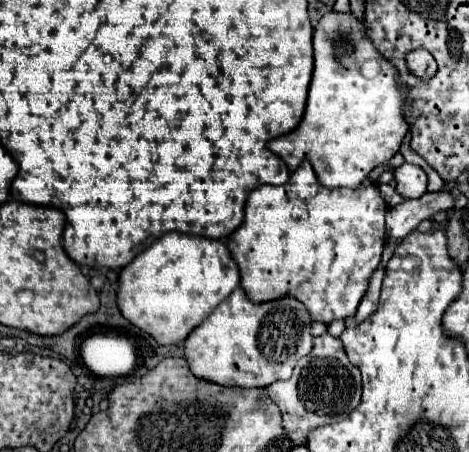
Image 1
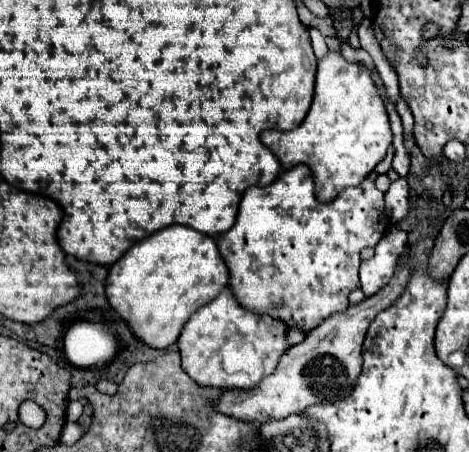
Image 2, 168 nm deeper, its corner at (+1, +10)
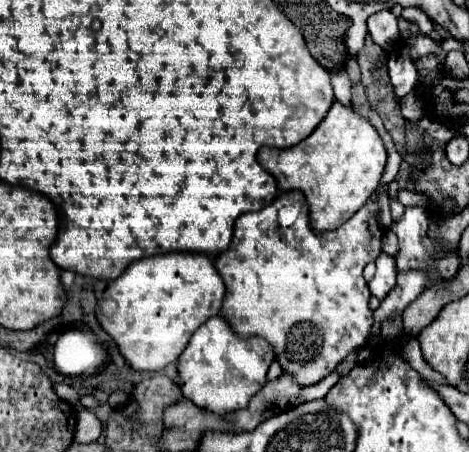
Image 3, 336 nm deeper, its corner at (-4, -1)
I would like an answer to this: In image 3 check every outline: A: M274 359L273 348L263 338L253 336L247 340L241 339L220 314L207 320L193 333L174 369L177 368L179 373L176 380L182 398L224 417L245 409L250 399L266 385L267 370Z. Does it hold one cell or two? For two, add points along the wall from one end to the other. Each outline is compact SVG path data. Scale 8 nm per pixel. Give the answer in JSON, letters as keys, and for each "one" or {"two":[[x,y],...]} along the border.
{"A":"one"}

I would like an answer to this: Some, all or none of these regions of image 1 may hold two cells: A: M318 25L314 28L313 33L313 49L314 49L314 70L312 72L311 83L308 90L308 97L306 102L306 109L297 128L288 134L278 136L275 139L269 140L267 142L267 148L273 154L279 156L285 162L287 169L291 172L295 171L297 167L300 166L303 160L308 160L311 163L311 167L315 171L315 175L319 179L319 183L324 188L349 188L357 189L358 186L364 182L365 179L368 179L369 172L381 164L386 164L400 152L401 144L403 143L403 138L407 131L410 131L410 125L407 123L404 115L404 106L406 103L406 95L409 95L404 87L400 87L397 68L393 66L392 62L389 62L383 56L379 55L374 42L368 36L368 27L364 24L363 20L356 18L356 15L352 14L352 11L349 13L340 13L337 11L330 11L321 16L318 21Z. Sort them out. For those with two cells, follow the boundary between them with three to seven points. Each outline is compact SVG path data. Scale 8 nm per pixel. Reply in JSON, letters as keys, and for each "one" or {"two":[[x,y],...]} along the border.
{"A":"one"}

